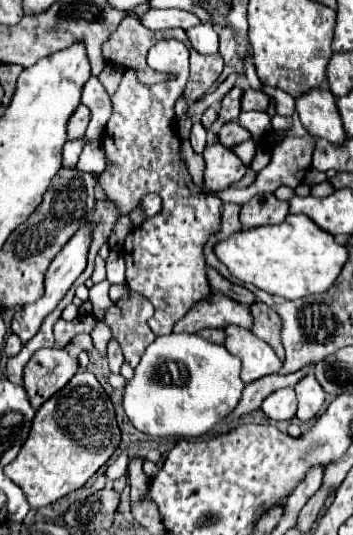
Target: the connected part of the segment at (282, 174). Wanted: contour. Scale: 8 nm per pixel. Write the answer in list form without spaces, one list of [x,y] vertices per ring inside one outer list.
[[[304,136],[304,138],[286,138],[282,140],[274,150],[272,150],[272,162],[256,176],[254,184],[250,184],[248,188],[244,190],[222,190],[222,192],[216,192],[222,202],[234,202],[234,204],[246,204],[252,196],[256,194],[266,194],[266,192],[274,192],[278,186],[290,186],[290,188],[296,188],[306,172],[310,170],[312,166],[312,152],[314,152],[314,146],[316,146],[316,138],[314,136]]]

